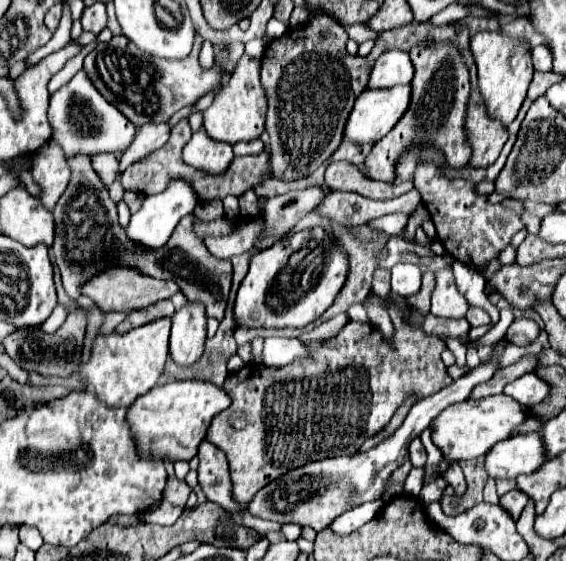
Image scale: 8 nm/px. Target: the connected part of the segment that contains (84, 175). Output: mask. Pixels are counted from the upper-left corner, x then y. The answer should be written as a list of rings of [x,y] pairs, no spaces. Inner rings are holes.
[[[76,155],[68,159],[72,177],[70,177],[70,185],[66,189],[66,193],[60,197],[60,201],[54,207],[54,225],[56,225],[56,233],[54,233],[54,243],[52,243],[52,251],[56,257],[56,265],[60,269],[62,275],[62,283],[64,289],[68,293],[70,299],[78,299],[80,297],[80,289],[86,281],[90,281],[92,277],[96,277],[98,273],[104,273],[108,269],[114,267],[132,267],[138,269],[140,273],[146,273],[150,277],[156,279],[166,279],[166,281],[176,281],[180,285],[180,289],[184,291],[184,295],[188,297],[188,301],[192,303],[202,303],[206,307],[206,315],[216,317],[218,321],[222,319],[222,313],[226,309],[226,301],[228,301],[228,291],[230,291],[230,281],[232,281],[232,263],[230,261],[222,261],[216,259],[206,245],[202,243],[202,239],[192,231],[192,217],[184,217],[180,219],[180,223],[176,225],[172,237],[168,239],[168,243],[160,249],[146,249],[140,247],[138,243],[134,243],[128,235],[126,229],[118,223],[118,213],[116,213],[116,203],[110,199],[108,189],[104,187],[100,175],[94,171],[92,167],[92,159],[88,155]]]

